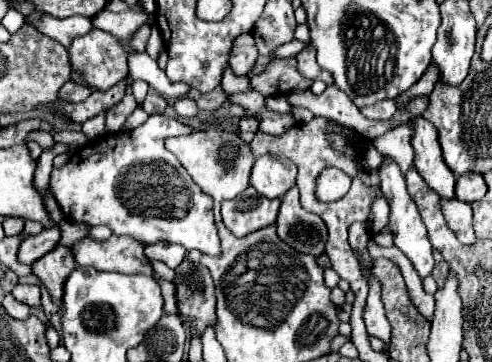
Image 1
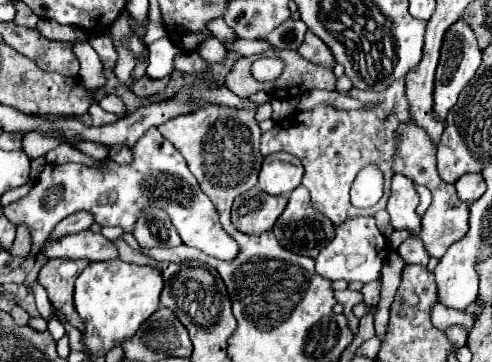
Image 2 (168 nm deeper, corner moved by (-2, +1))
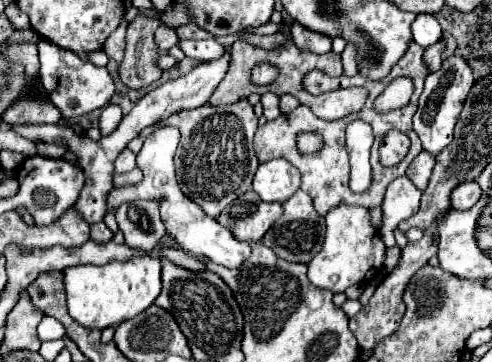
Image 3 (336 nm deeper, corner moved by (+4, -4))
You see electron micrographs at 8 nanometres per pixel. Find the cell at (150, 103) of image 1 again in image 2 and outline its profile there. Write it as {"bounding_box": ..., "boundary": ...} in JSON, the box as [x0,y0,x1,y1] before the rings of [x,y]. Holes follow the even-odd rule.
{"bounding_box":[129,75,169,97],"boundary":[[[143,75],[143,77],[137,79],[137,81],[133,79],[131,85],[129,85],[129,89],[131,89],[135,95],[139,95],[139,97],[149,97],[149,95],[155,95],[155,93],[163,91],[167,83],[169,83],[169,77],[163,77],[163,79],[151,79],[151,77]]]}

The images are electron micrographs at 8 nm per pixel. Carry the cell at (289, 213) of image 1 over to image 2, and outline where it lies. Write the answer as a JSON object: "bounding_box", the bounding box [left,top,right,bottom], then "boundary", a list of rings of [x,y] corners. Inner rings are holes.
{"bounding_box":[273,185,335,259],"boundary":[[[299,185],[299,187],[291,193],[289,205],[287,205],[287,209],[281,213],[281,217],[277,219],[277,223],[275,223],[275,227],[273,227],[273,233],[275,233],[277,241],[279,241],[285,249],[289,249],[289,251],[293,251],[293,253],[297,253],[297,255],[311,257],[311,259],[315,259],[317,253],[335,237],[333,223],[331,223],[323,213],[319,213],[319,211],[315,211],[315,209],[311,207],[309,191],[307,191],[303,185]]]}

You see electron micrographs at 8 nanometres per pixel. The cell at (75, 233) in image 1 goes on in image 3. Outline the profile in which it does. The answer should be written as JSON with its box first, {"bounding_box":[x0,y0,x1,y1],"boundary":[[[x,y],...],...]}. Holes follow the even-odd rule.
{"bounding_box":[91,222,113,242],"boundary":[[[105,222],[91,224],[91,240],[93,242],[111,242],[113,240],[113,232],[105,226]]]}

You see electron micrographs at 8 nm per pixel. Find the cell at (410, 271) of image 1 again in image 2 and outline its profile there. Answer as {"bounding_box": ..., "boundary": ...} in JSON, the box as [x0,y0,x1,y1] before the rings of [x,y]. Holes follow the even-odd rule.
{"bounding_box":[431,303,475,333],"boundary":[[[437,303],[431,311],[431,321],[437,329],[447,329],[452,325],[461,325],[467,333],[473,329],[473,321],[475,317],[469,315],[469,313],[463,313],[463,311],[457,311],[457,309],[451,309],[451,307],[443,307],[441,303]]]}

